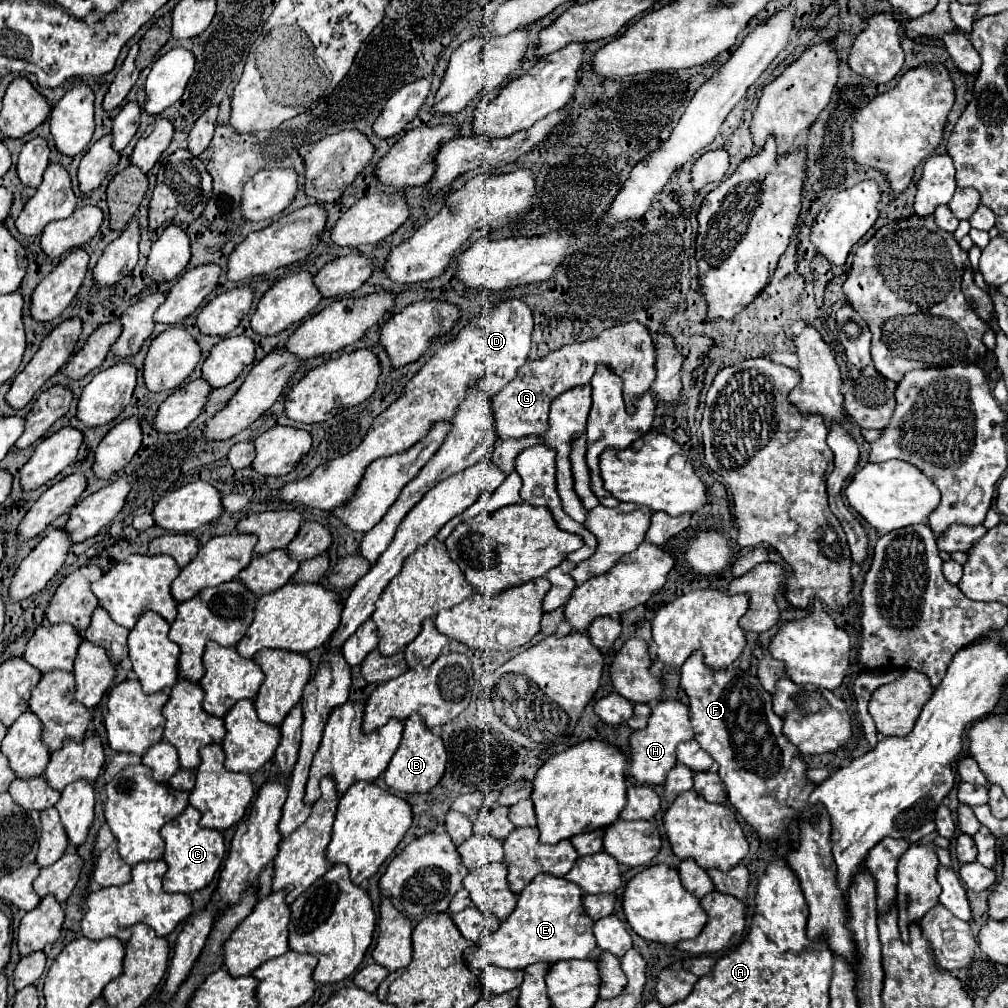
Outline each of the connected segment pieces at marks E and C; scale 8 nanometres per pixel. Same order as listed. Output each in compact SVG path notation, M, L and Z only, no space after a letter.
M542 873L518 895L514 913L500 923L500 929L484 937L480 951L470 957L470 965L476 971L486 969L488 965L526 969L538 961L552 965L562 959L588 959L596 949L592 927L594 921L582 911L582 889L576 883L568 883L564 877Z
M188 805L184 813L180 813L176 819L172 819L160 829L160 837L166 843L164 861L168 863L168 871L164 875L164 891L168 893L194 893L206 887L222 865L226 853L222 833L216 829L198 827L198 819L200 819L200 811Z

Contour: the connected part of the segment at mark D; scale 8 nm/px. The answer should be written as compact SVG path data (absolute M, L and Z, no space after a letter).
M512 299L500 303L488 315L478 315L472 320L456 335L454 341L440 347L434 357L428 359L420 373L408 381L400 399L374 419L374 425L358 449L320 465L306 479L286 483L278 491L280 499L286 503L300 503L326 511L344 507L354 497L354 491L358 489L358 483L362 481L362 475L372 461L382 459L384 455L408 451L408 447L418 443L418 439L422 439L422 435L426 435L426 431L430 431L438 419L454 419L458 403L462 403L466 393L482 379L485 380L490 397L502 391L514 379L514 375L518 375L518 369L528 359L534 325L532 313L520 299Z

